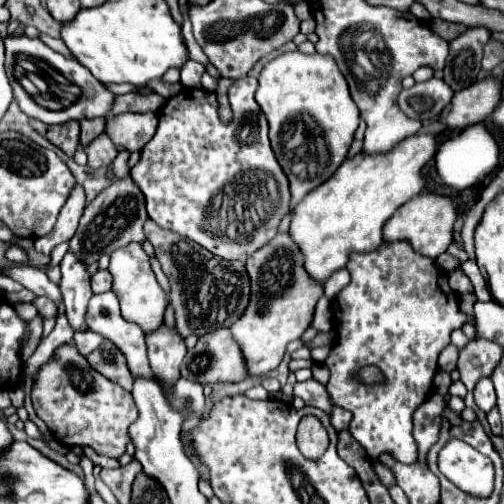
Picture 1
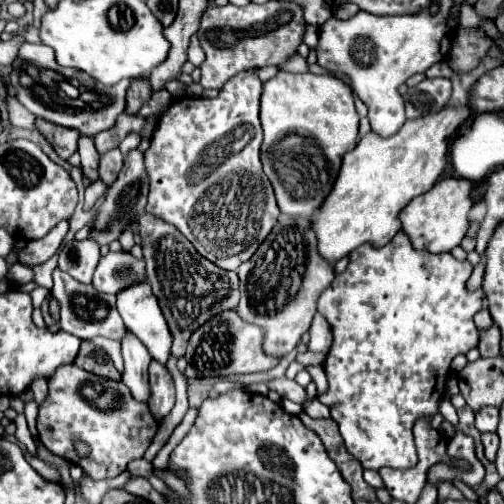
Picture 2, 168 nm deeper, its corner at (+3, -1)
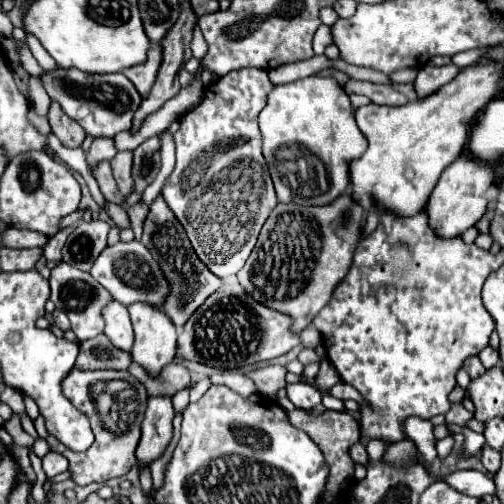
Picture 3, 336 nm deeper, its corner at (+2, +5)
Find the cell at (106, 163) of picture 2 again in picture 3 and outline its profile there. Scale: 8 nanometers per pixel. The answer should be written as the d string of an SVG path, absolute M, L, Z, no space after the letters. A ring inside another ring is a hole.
M118 152L112 160L110 160L110 166L112 166L112 174L114 174L114 180L120 188L120 192L124 196L132 194L134 192L134 182L132 182L132 152Z

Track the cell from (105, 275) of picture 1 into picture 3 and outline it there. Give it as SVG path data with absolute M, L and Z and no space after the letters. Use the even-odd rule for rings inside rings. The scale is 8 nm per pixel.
M118 242L114 246L106 246L104 252L96 258L94 266L90 268L90 274L94 280L98 280L114 300L122 302L124 306L134 302L146 302L152 306L162 306L162 300L166 300L170 292L170 282L166 276L162 276L162 270L158 262L152 258L150 250L138 242Z

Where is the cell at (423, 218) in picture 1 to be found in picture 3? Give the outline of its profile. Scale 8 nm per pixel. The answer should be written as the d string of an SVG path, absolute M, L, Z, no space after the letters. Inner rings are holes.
M466 156L454 160L454 164L450 164L446 172L442 172L426 204L426 210L430 214L430 228L442 238L454 238L466 232L486 212L488 202L484 194L492 182L494 182L494 168L490 164Z

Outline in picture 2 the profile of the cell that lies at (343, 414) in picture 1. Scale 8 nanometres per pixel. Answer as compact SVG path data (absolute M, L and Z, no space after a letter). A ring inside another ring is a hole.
M317 398L305 402L303 410L311 416L311 418L329 418L329 408L325 404L321 404Z

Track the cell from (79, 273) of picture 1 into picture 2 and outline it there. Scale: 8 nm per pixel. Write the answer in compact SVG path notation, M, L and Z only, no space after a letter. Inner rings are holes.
M73 240L69 244L63 244L59 250L59 268L83 284L91 284L97 262L99 244L95 244L93 240Z

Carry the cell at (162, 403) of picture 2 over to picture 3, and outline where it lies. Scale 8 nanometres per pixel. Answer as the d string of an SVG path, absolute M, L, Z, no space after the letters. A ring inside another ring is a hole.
M150 396L146 418L142 422L142 438L136 448L138 468L148 468L156 458L160 458L172 440L172 398Z

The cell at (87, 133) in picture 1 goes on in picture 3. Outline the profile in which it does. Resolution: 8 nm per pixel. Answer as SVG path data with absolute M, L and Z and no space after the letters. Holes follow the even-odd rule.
M102 162L102 164L96 166L94 178L96 178L96 182L98 182L98 186L100 186L100 190L102 190L102 194L104 194L104 198L106 198L108 202L126 208L124 196L122 196L122 192L120 192L118 186L116 186L116 180L114 180L114 176L112 176L112 172L110 172L110 164L108 164L108 162Z

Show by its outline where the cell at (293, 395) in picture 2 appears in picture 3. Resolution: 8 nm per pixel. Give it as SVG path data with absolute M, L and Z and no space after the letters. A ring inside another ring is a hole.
M266 366L266 368L258 368L254 372L246 374L248 378L254 380L254 384L258 386L258 392L264 396L274 396L278 388L286 386L286 368L284 366Z

